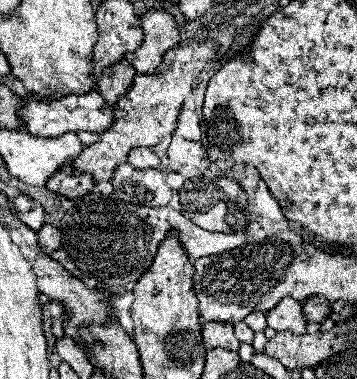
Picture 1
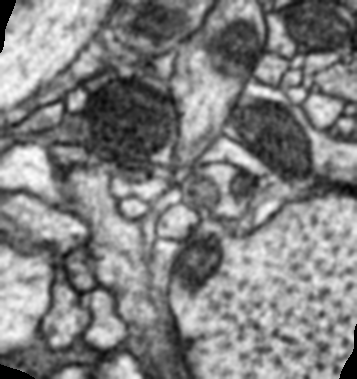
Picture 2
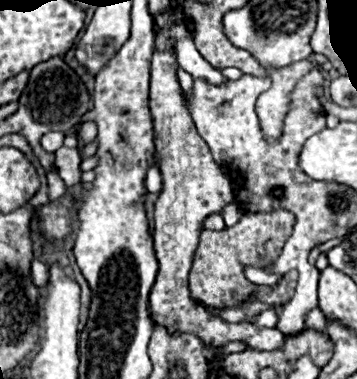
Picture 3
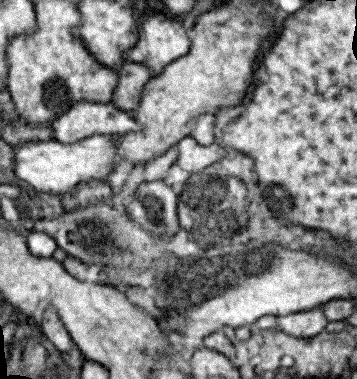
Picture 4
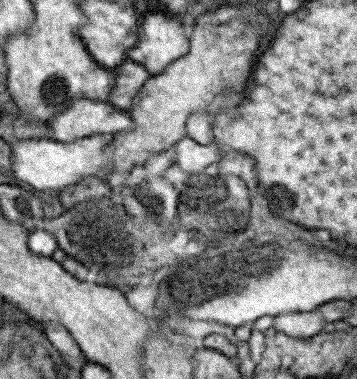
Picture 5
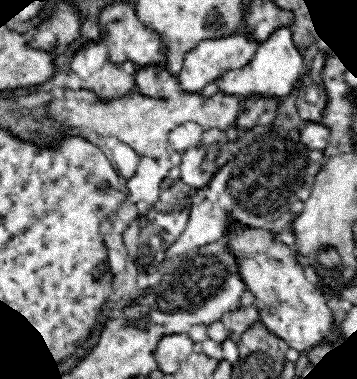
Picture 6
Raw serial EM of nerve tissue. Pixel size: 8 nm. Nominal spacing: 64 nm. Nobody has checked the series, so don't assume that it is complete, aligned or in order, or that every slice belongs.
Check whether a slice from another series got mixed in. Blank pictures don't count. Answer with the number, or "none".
3

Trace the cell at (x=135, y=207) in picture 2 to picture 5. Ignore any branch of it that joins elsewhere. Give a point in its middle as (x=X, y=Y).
(x=157, y=165)

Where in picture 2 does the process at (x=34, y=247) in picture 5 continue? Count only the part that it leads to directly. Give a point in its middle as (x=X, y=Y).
(x=76, y=99)

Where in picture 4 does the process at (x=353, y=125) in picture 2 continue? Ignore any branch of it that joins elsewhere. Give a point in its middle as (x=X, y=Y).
(x=341, y=309)

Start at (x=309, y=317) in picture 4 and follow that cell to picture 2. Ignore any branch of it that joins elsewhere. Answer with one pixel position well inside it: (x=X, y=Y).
(x=322, y=110)

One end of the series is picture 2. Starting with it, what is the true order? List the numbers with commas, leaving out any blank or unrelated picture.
2, 1, 6, 5, 4

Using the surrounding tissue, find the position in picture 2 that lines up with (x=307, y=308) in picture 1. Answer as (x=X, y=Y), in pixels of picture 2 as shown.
(x=341, y=124)

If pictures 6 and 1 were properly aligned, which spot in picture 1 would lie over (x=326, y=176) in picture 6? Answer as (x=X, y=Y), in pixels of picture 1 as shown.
(x=61, y=278)

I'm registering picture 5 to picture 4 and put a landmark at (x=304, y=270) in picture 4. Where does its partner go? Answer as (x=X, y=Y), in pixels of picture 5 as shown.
(x=304, y=270)

